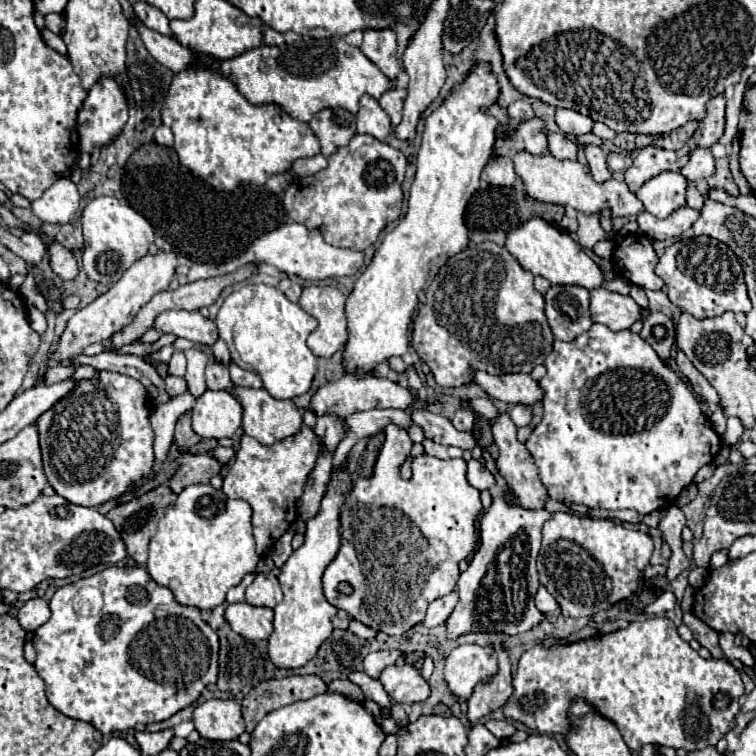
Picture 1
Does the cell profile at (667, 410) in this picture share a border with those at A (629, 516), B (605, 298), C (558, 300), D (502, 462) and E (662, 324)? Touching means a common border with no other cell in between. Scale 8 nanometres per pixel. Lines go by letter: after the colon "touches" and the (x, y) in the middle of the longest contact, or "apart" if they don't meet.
A: touches (617, 510)
B: touches (610, 328)
C: touches (575, 337)
D: touches (538, 469)
E: touches (651, 348)

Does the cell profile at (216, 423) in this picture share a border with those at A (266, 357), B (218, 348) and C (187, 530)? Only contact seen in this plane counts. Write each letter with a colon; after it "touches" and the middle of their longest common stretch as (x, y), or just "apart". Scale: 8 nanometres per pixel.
A: apart
B: apart
C: apart

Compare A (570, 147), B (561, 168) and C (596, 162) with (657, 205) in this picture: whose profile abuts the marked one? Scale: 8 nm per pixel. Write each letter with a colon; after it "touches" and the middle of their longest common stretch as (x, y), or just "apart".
A: apart
B: touches (640, 200)
C: apart

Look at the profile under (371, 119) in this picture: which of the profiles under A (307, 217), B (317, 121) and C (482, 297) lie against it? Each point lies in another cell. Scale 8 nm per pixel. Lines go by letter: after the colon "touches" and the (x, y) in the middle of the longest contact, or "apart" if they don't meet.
A: touches (372, 136)
B: touches (356, 124)
C: apart

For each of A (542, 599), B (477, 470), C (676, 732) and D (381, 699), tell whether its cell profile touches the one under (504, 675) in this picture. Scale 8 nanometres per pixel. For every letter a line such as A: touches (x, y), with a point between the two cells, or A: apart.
A: apart
B: apart
C: touches (511, 693)
D: apart

